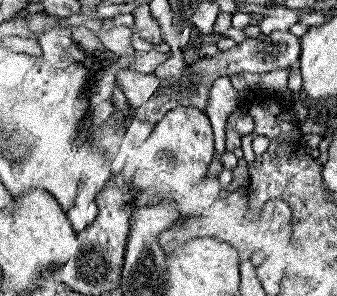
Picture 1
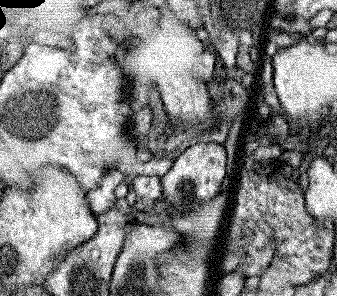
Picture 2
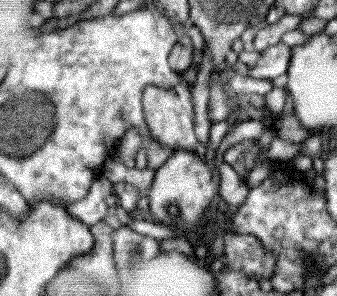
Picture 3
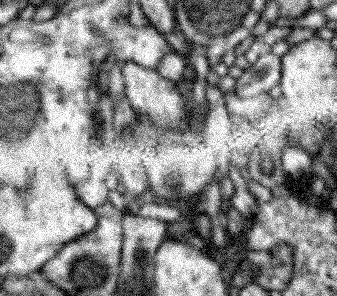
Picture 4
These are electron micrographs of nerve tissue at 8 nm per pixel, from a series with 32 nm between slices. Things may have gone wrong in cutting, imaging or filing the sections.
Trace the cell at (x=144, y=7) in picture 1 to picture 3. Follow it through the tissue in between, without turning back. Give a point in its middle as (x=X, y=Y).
(x=173, y=0)

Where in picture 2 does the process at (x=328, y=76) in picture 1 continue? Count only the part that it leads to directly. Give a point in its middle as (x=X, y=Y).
(x=302, y=76)

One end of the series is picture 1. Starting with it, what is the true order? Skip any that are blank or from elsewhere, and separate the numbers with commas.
1, 2, 4, 3

